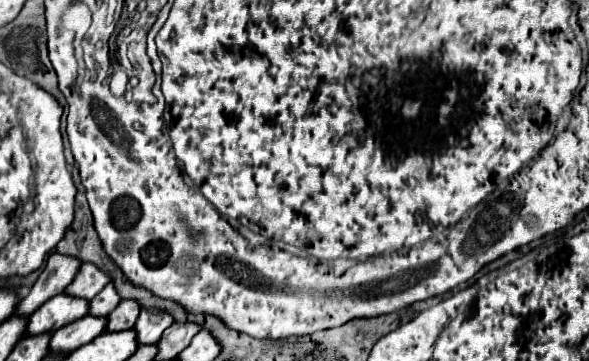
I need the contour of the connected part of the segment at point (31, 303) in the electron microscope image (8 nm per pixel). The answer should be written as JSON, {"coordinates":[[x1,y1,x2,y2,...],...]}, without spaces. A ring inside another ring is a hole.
{"coordinates":[[50,253,42,275,32,285,30,293,18,303,16,315,34,313,44,301,48,301,50,297,62,293,64,287,70,285,70,279,74,279,74,275,78,275,80,265,82,263,78,263,78,259,72,259,72,255]]}

